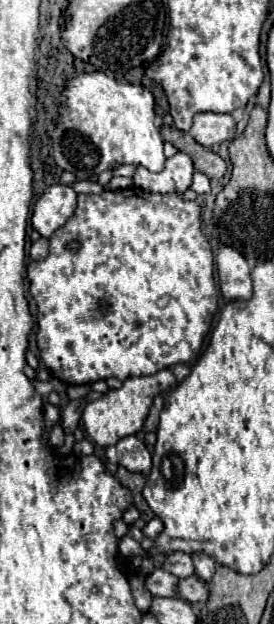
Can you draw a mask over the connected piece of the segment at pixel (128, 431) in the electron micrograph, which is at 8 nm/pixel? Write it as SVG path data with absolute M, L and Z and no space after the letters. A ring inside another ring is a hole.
M163 369L157 371L153 375L143 375L143 377L129 377L123 381L123 385L119 389L109 391L107 395L103 395L97 401L91 401L85 411L83 411L83 429L87 433L87 437L97 443L99 447L109 447L113 443L117 443L123 437L129 435L137 435L145 423L145 417L149 413L149 407L153 403L153 395L167 391L175 385L175 375L171 373L171 369Z

